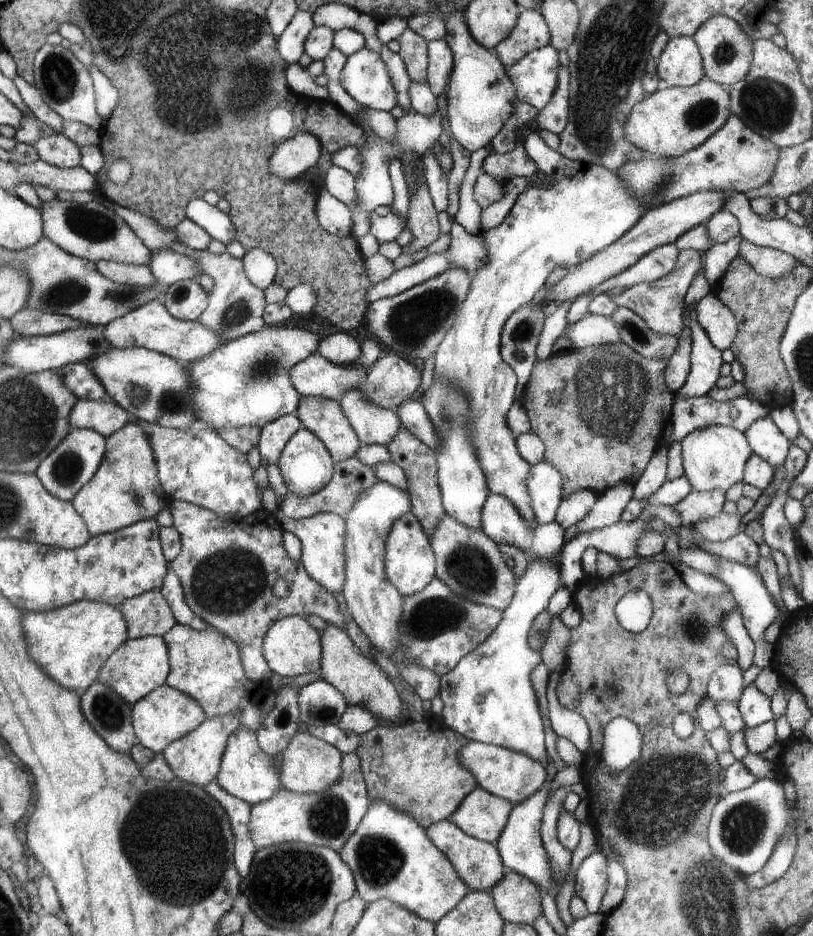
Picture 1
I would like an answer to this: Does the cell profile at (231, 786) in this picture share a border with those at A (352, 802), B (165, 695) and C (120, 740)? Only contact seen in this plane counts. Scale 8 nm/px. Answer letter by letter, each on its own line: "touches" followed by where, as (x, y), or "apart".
A: touches (267, 798)
B: apart
C: apart

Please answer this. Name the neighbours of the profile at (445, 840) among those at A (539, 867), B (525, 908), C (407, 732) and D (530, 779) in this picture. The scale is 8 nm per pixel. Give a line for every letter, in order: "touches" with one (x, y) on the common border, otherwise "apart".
A: touches (499, 856)
B: touches (499, 881)
C: touches (436, 821)
D: apart

